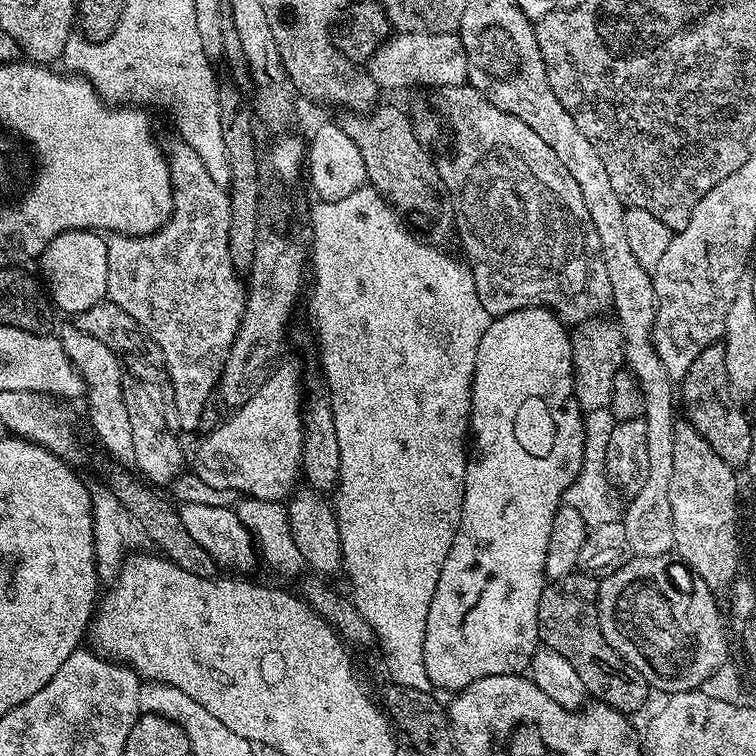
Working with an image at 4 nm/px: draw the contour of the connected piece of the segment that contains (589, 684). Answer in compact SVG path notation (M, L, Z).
M579 570L545 583L538 602L540 638L543 647L554 649L574 666L574 674L582 678L582 686L589 697L611 704L625 714L633 714L647 702L650 689L646 678L642 678L642 674L638 674L638 670L634 670L634 666L630 666L630 662L623 660L618 650L606 642L596 605L599 593L597 577Z

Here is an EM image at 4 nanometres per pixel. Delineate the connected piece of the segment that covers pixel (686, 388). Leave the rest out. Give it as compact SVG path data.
M723 343L711 344L698 358L694 358L690 370L686 370L682 383L678 388L678 396L684 399L684 412L689 424L700 431L702 438L710 442L710 450L722 458L733 470L740 470L747 465L750 458L750 442L754 438L752 424L746 413L740 409L737 393L730 382L730 374L726 370L726 350Z

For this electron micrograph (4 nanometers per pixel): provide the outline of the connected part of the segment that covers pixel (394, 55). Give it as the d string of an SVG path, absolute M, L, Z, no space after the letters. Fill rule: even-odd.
M396 32L367 61L366 71L384 90L406 88L414 84L436 84L437 89L442 89L467 81L468 59L456 32Z

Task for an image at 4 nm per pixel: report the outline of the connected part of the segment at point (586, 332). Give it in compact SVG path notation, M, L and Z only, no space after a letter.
M603 315L584 320L571 329L572 338L572 382L574 399L585 413L599 408L607 408L612 403L614 374L625 367L623 338L620 324L611 322Z

